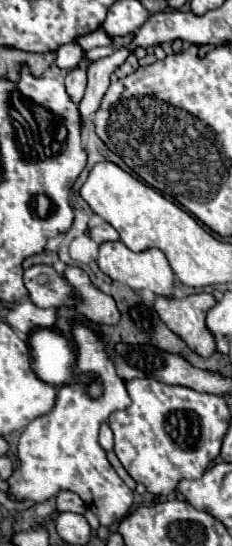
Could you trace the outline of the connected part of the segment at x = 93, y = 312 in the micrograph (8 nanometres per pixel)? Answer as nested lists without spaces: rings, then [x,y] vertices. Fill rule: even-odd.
[[[68,267],[64,271],[66,281],[82,295],[82,301],[76,305],[76,309],[90,319],[92,323],[104,323],[104,325],[116,325],[118,323],[118,305],[116,301],[102,293],[88,277],[86,271],[82,271],[80,267]]]

